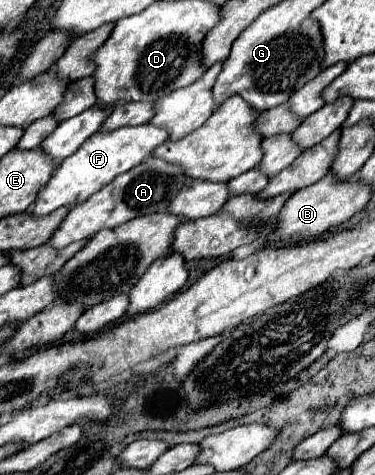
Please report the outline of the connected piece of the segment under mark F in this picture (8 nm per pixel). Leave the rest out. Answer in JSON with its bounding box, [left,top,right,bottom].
[31,125,167,217]

